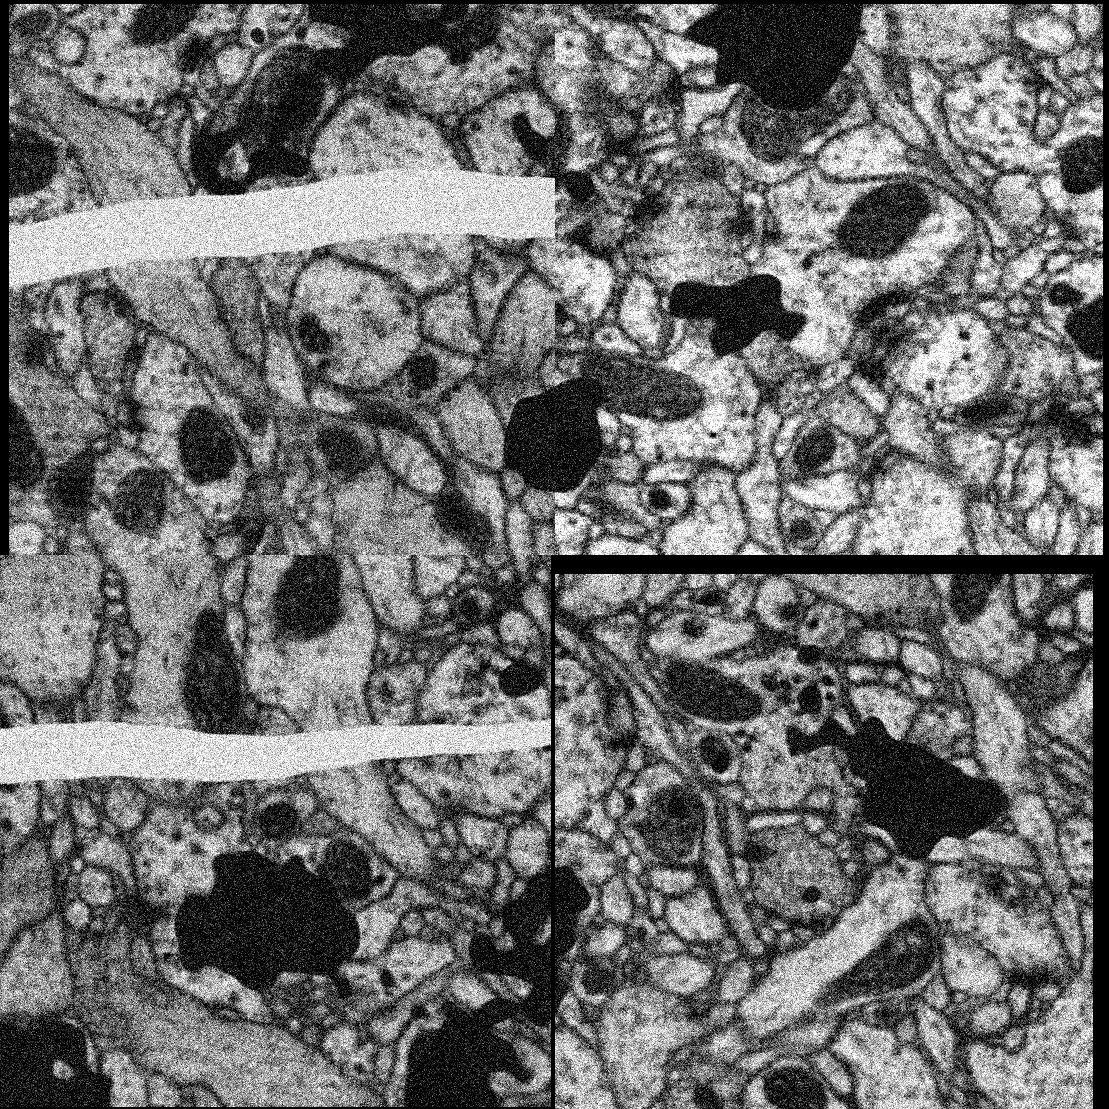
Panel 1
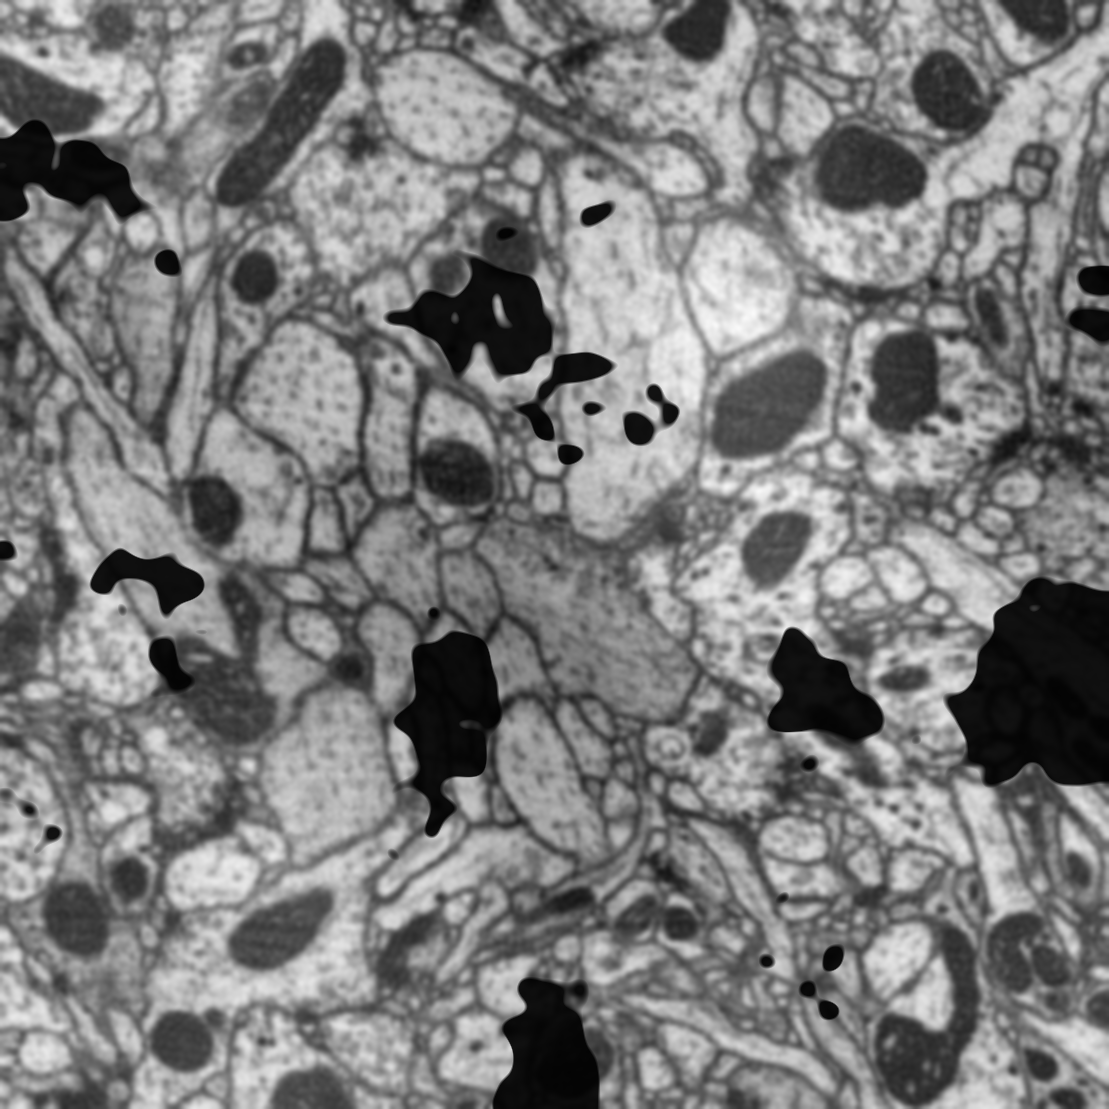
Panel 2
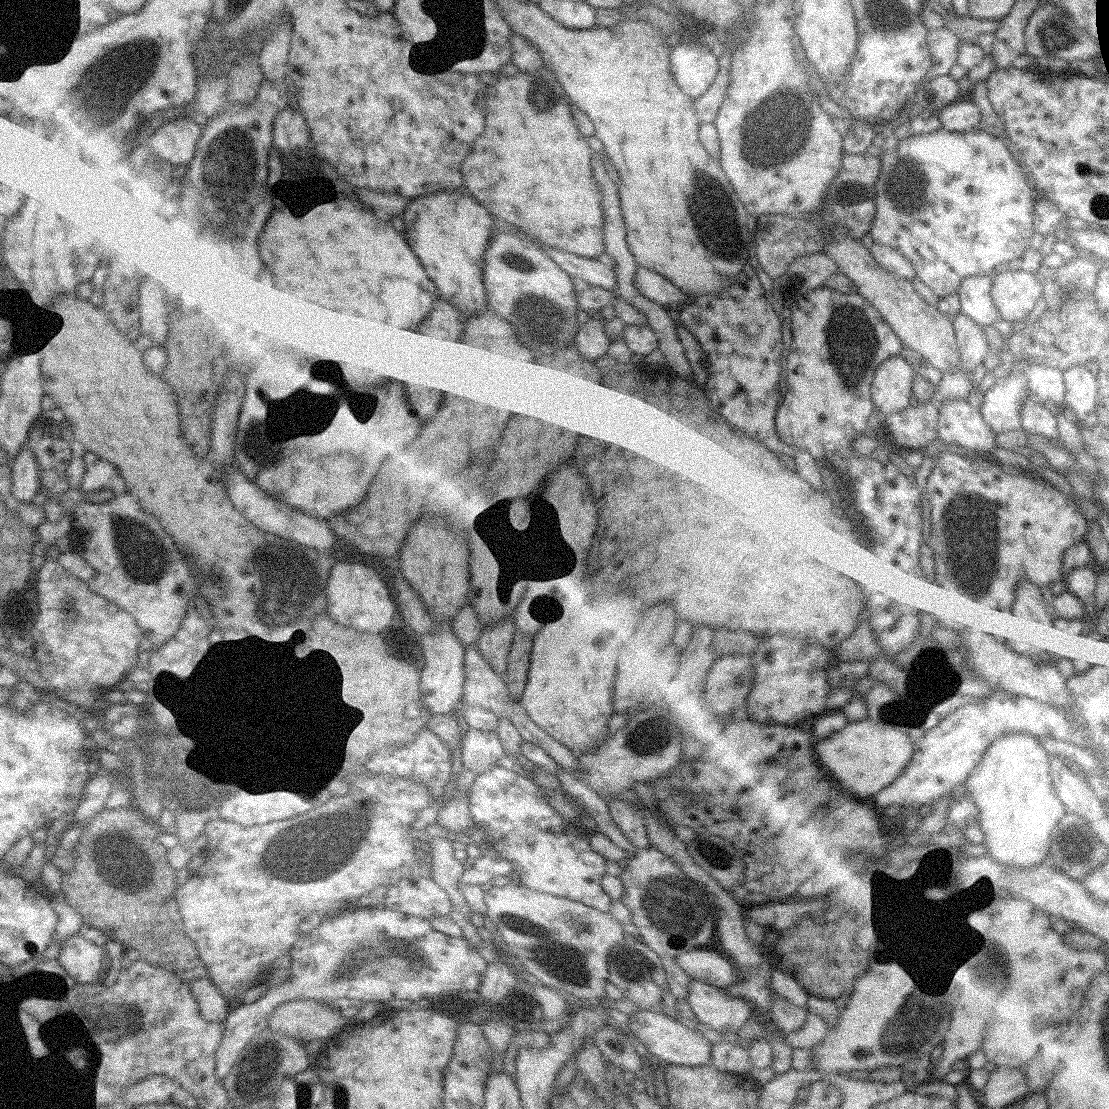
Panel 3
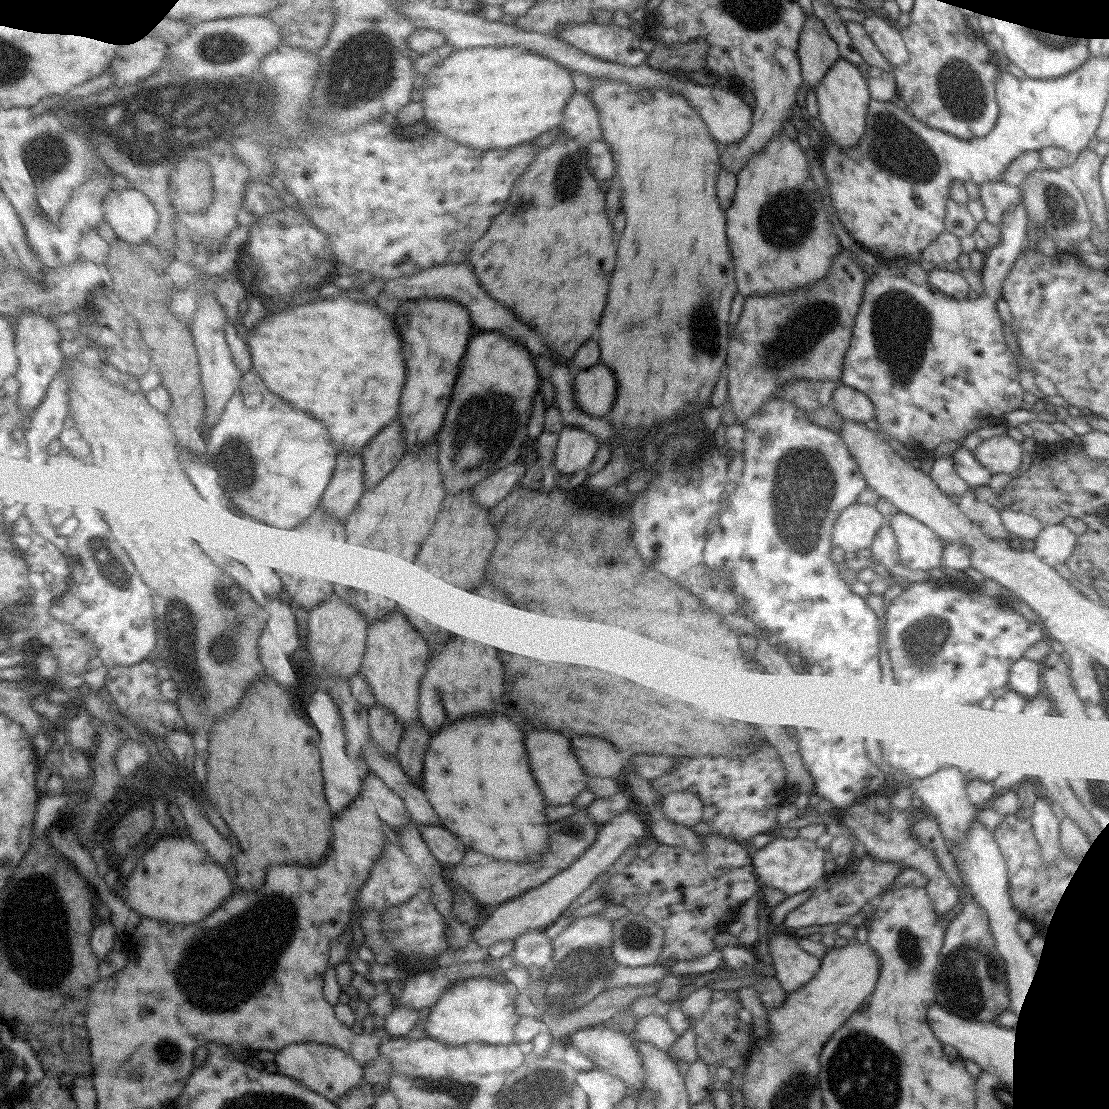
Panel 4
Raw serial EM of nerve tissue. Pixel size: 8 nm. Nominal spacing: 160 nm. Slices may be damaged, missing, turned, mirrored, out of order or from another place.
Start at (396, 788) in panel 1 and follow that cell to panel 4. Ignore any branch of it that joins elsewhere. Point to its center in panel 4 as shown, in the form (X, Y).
(850, 405)

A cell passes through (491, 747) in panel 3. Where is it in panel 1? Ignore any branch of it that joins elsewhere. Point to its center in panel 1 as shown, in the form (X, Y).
(1080, 62)

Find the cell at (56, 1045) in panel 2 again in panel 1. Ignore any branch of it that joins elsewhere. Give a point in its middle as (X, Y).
(639, 310)

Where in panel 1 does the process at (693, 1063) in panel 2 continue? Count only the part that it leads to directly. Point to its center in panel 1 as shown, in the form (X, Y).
(672, 881)

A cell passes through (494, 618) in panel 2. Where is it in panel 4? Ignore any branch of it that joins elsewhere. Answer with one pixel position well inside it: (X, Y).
(454, 557)

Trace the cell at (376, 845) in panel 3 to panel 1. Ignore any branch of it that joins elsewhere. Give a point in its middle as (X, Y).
(842, 251)

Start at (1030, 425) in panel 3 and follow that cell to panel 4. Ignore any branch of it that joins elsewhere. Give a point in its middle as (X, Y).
(978, 510)

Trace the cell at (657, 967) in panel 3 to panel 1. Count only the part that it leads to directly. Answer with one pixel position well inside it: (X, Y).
(616, 904)

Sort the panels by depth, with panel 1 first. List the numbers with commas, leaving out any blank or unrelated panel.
1, 3, 4, 2

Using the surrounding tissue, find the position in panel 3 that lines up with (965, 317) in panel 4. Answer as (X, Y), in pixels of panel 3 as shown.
(969, 149)

